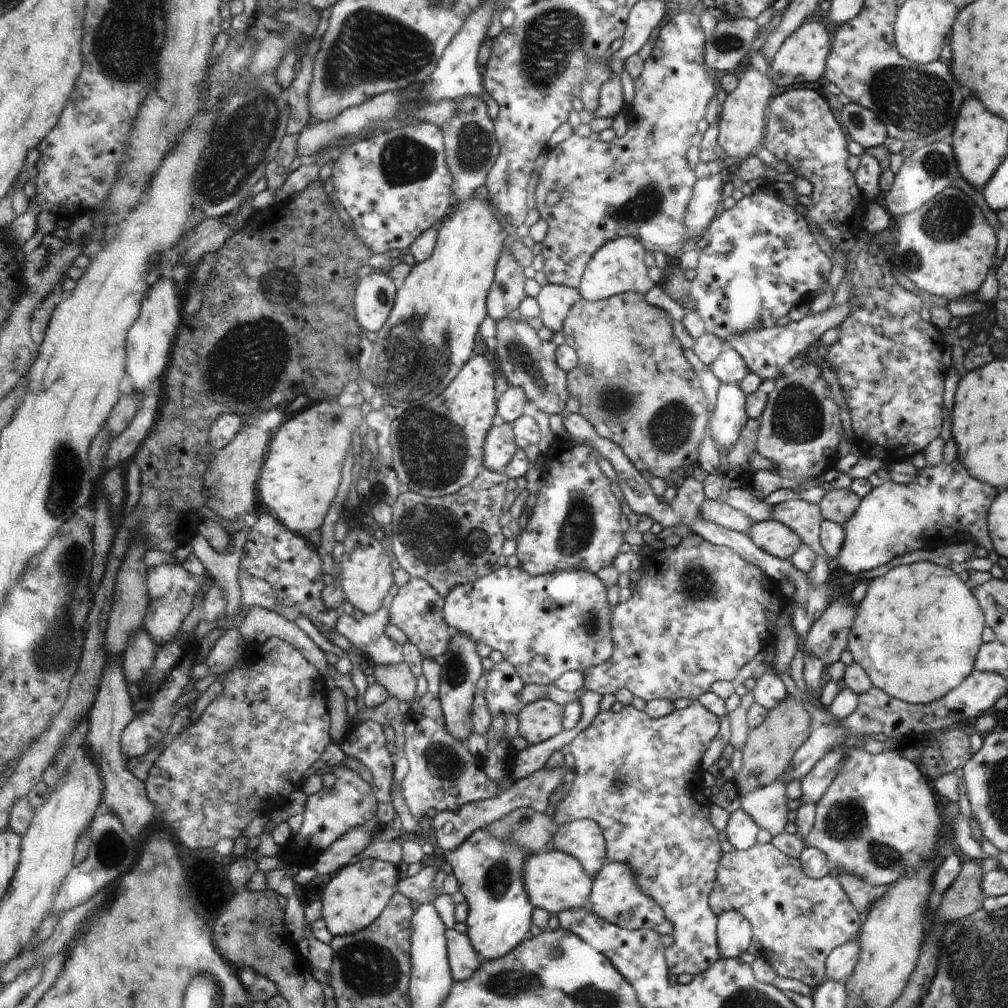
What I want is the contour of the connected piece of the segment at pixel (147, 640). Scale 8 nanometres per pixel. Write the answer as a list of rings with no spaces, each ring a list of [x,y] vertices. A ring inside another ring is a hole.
[[[143,630],[135,636],[133,640],[133,646],[129,646],[125,652],[123,652],[123,662],[125,662],[125,676],[127,676],[127,682],[139,682],[145,678],[145,674],[153,668],[153,662],[155,662],[155,646],[157,642],[153,640],[153,636]]]

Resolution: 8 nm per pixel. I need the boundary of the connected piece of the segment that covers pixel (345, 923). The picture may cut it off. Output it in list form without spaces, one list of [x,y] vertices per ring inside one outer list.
[[[365,858],[365,860],[357,860],[357,862],[351,862],[349,866],[345,866],[325,886],[323,920],[327,922],[329,930],[335,936],[353,936],[357,932],[363,932],[371,924],[375,924],[383,916],[383,912],[387,910],[391,900],[395,898],[399,880],[401,878],[399,878],[397,866],[391,862]]]

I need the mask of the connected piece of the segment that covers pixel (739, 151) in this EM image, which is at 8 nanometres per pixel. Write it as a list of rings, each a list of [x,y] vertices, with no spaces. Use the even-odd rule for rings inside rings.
[[[743,64],[743,68],[739,68],[739,80],[733,92],[727,94],[727,98],[723,100],[723,104],[719,104],[719,134],[717,134],[717,146],[723,148],[723,152],[727,154],[729,162],[737,162],[737,160],[745,160],[747,154],[753,154],[751,150],[759,144],[761,136],[763,136],[763,124],[769,122],[769,98],[771,98],[771,80],[767,78],[767,74],[753,70],[751,66]]]

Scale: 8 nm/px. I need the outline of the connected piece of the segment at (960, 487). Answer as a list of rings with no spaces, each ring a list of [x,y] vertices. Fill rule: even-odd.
[[[961,460],[937,466],[925,466],[917,470],[909,484],[897,484],[883,480],[873,488],[857,512],[843,524],[845,540],[839,550],[839,570],[845,574],[865,572],[889,562],[893,556],[901,556],[913,550],[931,550],[941,546],[973,542],[993,554],[993,544],[987,528],[989,506],[995,502],[999,490],[973,478]]]

